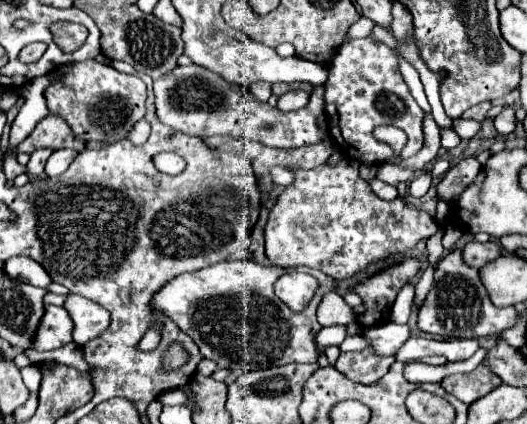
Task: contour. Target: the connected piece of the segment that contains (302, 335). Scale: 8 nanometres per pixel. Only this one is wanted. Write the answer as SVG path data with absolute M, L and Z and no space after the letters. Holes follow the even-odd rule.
M226 260L226 262L218 262L214 266L202 268L198 272L176 276L174 280L170 280L166 286L162 286L154 294L154 306L156 306L156 310L160 310L168 318L172 318L180 326L180 330L184 330L186 334L192 336L192 340L198 344L204 358L214 360L220 368L228 368L236 374L242 374L242 372L252 370L252 368L262 370L262 368L284 366L284 364L292 364L292 362L302 362L302 364L316 362L318 360L316 334L322 328L316 320L316 308L322 302L322 297L328 292L335 291L336 288L337 281L318 269L308 267L284 269L276 268L276 266L262 266L262 264L252 262L252 260ZM292 271L308 273L314 276L320 284L314 300L300 314L292 312L274 294L274 282L282 274Z

